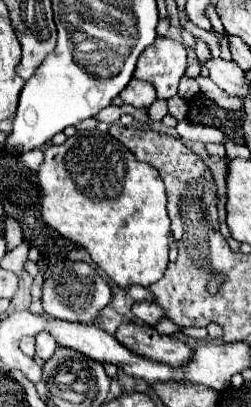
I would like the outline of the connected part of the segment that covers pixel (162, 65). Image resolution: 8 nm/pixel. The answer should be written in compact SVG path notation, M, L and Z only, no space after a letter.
M157 37L155 43L141 53L135 77L151 83L157 91L157 99L175 97L187 67L185 53L187 51L179 41Z

